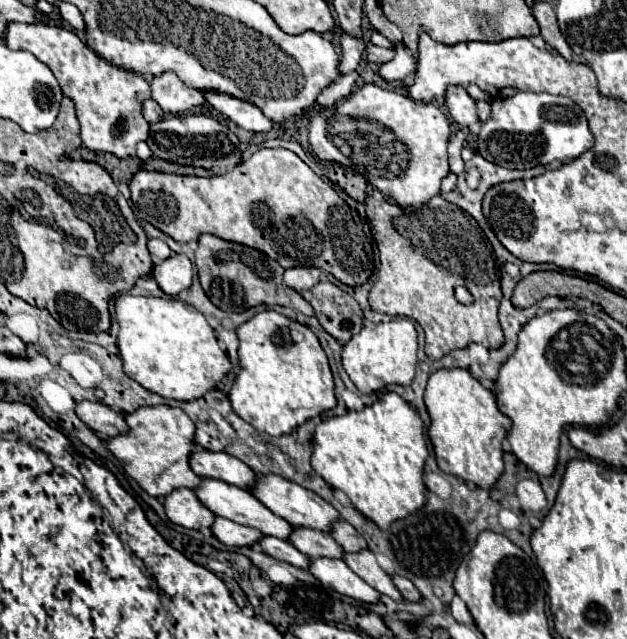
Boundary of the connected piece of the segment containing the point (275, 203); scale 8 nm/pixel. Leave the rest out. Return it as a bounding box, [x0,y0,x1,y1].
[129,149,375,287]

